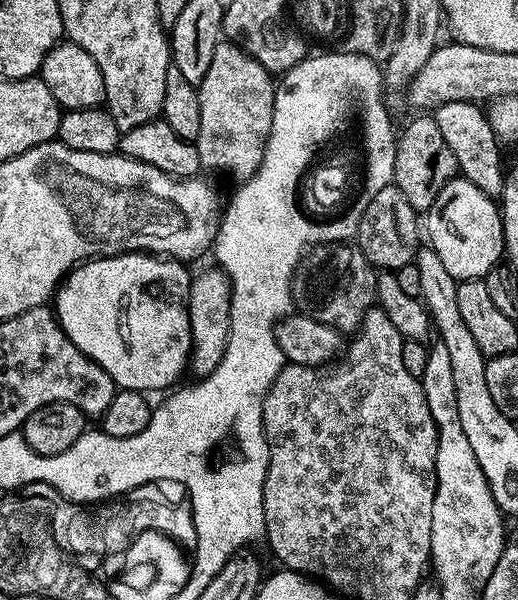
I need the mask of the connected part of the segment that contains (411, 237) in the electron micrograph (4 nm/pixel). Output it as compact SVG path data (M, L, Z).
M392 183L379 190L375 199L367 203L367 211L363 211L363 219L359 223L355 238L357 248L381 271L396 271L404 265L414 264L422 241L423 229L419 224L418 210L413 209L411 203L407 203L407 195L403 195L403 191L399 191L399 187Z

